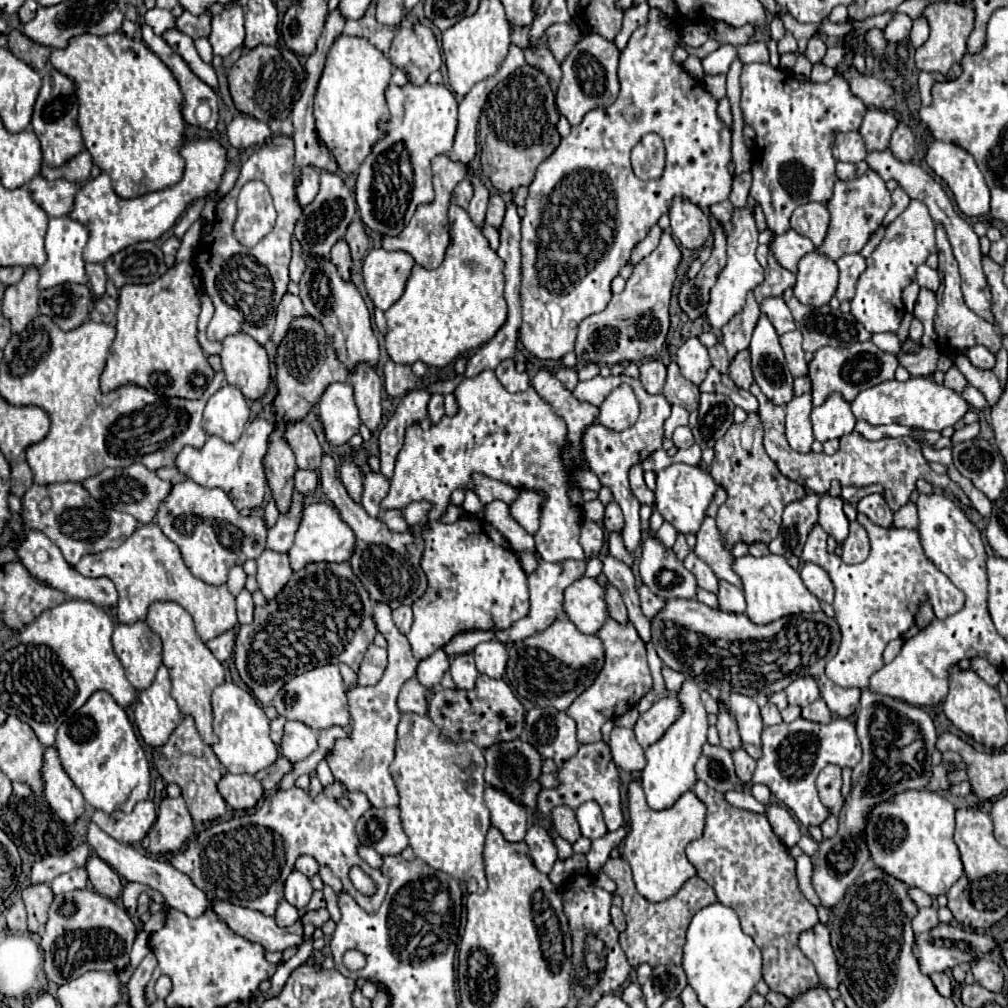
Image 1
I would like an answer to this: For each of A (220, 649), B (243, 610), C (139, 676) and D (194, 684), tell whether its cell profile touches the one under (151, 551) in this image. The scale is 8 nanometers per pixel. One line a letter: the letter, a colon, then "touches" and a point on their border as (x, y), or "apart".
A: touches (223, 631)
B: touches (235, 611)
C: touches (131, 623)
D: touches (185, 609)

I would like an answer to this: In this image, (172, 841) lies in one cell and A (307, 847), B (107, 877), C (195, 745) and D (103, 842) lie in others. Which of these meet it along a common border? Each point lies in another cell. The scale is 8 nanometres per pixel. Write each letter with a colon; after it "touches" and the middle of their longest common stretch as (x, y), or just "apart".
A: touches (183, 845)
B: apart
C: touches (187, 810)
D: touches (152, 854)

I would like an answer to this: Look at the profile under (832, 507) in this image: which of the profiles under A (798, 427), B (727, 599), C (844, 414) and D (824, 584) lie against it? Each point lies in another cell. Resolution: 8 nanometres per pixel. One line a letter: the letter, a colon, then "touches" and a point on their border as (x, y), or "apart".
A: apart
B: apart
C: apart
D: apart

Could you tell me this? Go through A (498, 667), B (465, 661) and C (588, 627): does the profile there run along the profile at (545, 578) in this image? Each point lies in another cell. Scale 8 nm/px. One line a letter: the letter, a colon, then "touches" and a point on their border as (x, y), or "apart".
A: touches (501, 641)
B: apart
C: touches (565, 590)

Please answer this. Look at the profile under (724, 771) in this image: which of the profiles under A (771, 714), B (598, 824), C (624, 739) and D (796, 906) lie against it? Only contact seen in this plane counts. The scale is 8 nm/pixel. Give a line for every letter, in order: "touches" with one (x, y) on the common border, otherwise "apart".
A: apart
B: apart
C: apart
D: touches (709, 786)

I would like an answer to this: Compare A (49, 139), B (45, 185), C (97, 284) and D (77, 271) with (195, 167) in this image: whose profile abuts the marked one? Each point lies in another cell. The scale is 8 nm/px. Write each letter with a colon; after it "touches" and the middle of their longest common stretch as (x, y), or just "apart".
A: apart
B: touches (74, 200)
C: touches (93, 262)
D: touches (88, 237)

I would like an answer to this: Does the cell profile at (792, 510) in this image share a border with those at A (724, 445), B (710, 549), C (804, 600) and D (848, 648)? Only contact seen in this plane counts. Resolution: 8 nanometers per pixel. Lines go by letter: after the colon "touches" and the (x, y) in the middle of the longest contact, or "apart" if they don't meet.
A: touches (782, 513)
B: apart
C: touches (779, 555)
D: touches (806, 539)

